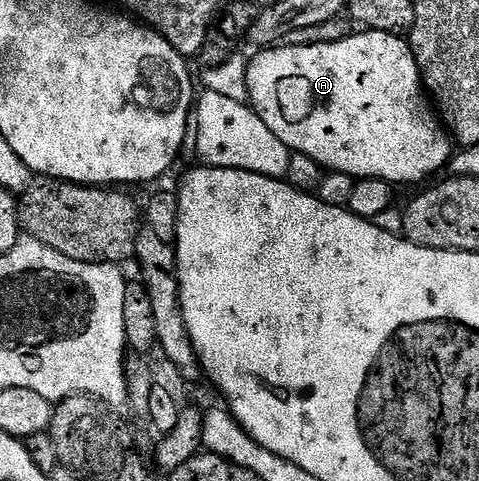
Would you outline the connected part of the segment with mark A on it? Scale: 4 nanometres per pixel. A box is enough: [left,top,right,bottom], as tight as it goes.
[246,29,452,187]

